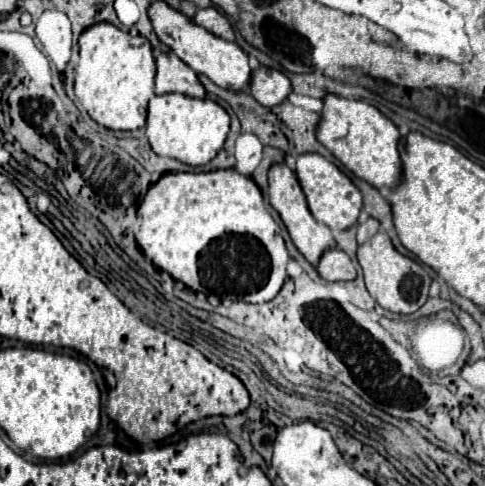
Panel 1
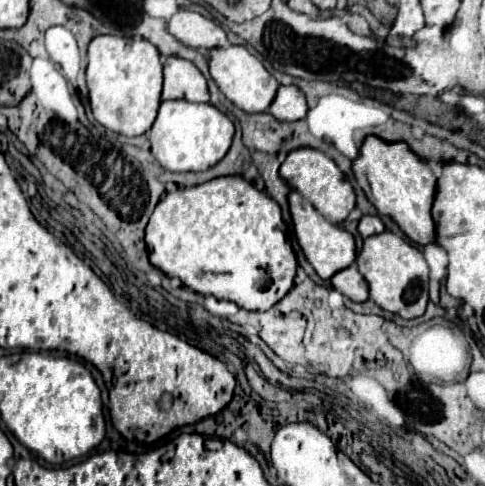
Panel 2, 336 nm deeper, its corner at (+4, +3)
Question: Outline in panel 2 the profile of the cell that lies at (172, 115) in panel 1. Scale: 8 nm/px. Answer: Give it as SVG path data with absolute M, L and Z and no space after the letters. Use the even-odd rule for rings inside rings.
M163 101L159 115L147 133L151 141L153 157L167 171L207 171L217 165L229 151L235 135L233 121L217 111L211 103L189 103L189 101Z

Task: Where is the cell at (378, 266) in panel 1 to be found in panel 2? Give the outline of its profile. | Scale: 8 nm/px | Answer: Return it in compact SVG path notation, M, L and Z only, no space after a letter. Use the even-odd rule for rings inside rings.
M391 231L365 239L363 249L357 257L357 267L369 283L371 299L385 311L395 313L403 319L415 319L425 313L429 303L429 267L423 251L397 237Z

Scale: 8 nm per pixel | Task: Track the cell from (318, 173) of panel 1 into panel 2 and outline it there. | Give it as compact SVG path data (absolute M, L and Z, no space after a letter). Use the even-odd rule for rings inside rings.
M301 147L295 149L287 155L287 159L283 161L279 175L283 181L287 181L287 185L295 191L299 191L305 199L309 199L309 203L329 221L329 223L343 223L349 215L349 211L356 205L356 193L346 175L335 165L335 161L331 157L327 157L325 153L311 149L311 147Z

